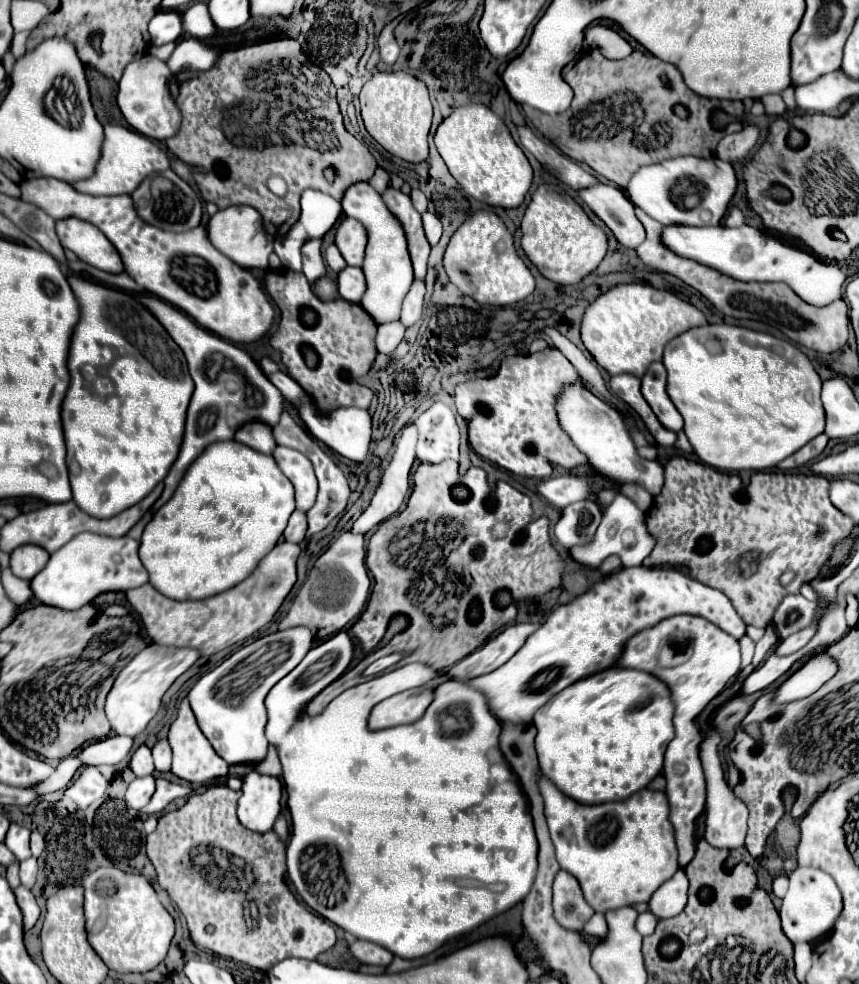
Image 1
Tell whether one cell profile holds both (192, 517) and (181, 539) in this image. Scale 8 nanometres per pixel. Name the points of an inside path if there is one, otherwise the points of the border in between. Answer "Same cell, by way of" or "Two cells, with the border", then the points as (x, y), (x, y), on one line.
Same cell, by way of (186, 528)

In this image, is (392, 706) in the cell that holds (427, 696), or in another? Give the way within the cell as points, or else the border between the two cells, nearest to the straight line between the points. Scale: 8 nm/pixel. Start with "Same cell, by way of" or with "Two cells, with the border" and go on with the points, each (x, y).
Same cell, by way of (409, 702)

